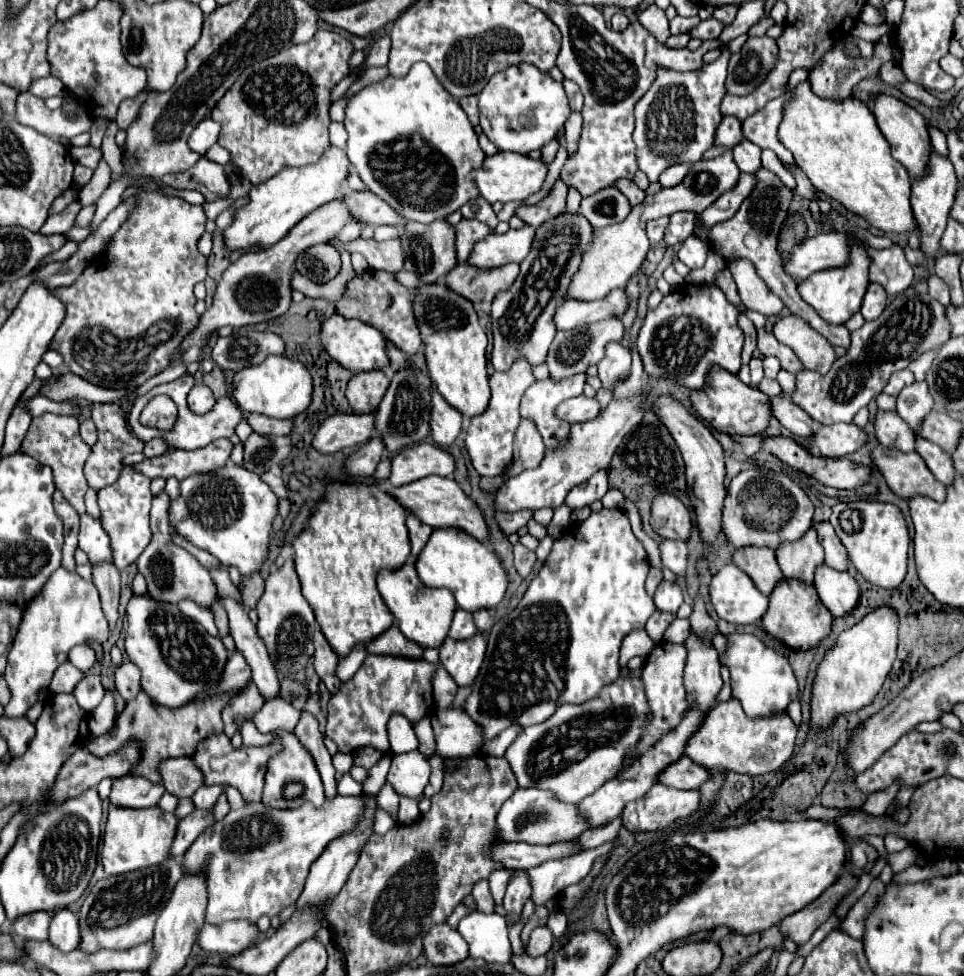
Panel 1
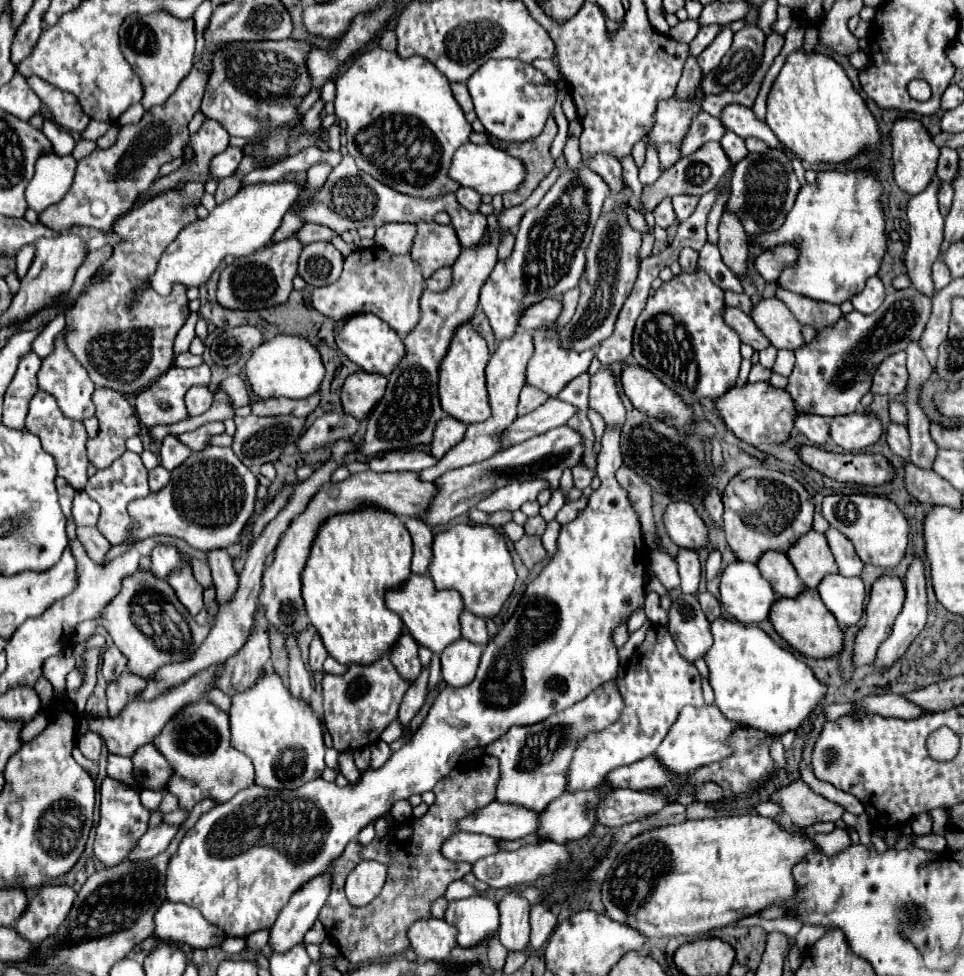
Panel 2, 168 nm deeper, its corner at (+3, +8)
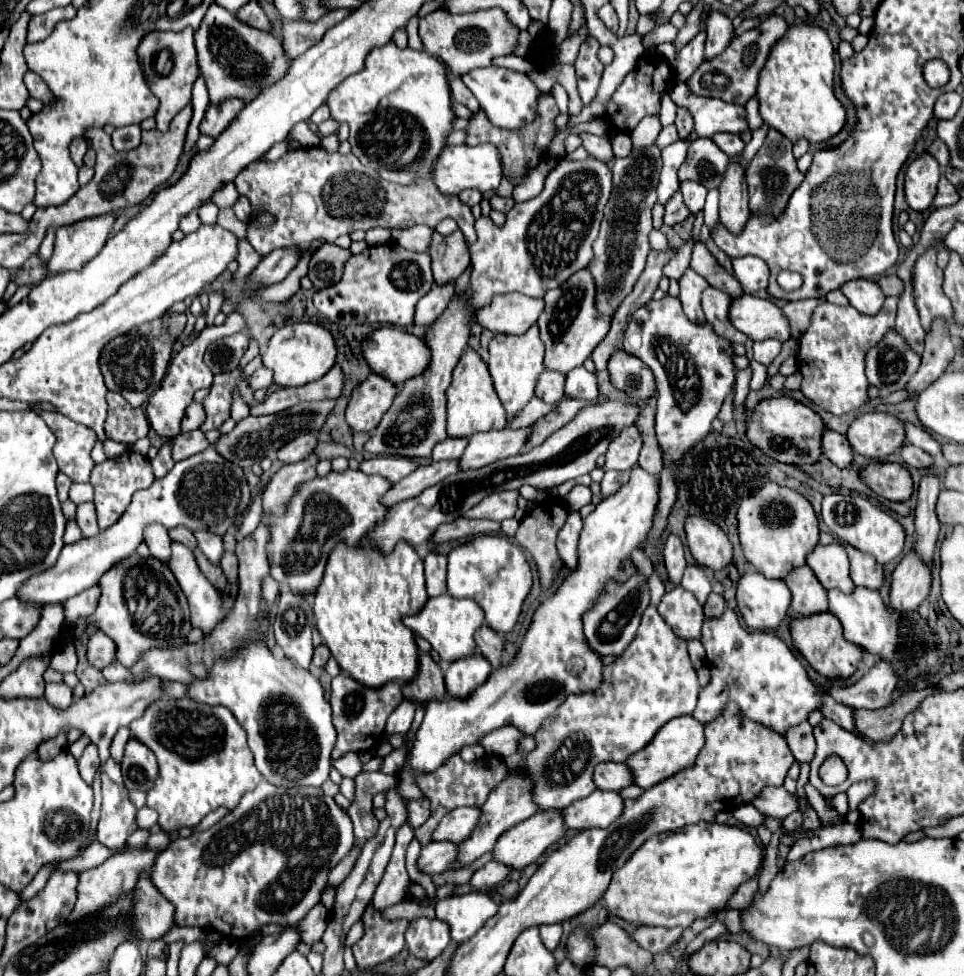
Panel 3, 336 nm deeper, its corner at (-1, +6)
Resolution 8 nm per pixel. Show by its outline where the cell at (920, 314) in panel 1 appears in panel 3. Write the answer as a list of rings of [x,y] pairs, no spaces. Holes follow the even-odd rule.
[[[886,298],[882,310],[876,316],[864,316],[852,306],[834,306],[824,302],[824,306],[816,308],[812,314],[812,324],[800,338],[798,350],[798,366],[802,374],[802,388],[800,392],[814,402],[816,406],[824,408],[826,412],[840,416],[852,410],[858,410],[868,402],[868,380],[864,374],[866,354],[868,350],[876,348],[880,340],[894,330],[898,298]]]

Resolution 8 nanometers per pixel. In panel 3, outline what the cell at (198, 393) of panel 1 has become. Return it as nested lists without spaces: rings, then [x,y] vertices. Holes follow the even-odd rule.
[[[192,400],[192,404],[186,408],[186,414],[182,418],[182,430],[196,430],[206,418],[206,410],[202,406],[202,402]]]

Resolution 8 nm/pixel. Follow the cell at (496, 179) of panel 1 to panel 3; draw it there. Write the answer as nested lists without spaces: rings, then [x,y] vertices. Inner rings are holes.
[[[480,144],[480,146],[446,146],[444,154],[440,154],[440,162],[436,162],[436,178],[434,184],[444,194],[460,194],[462,190],[476,188],[480,192],[496,190],[504,178],[502,168],[502,156],[496,146],[492,144]]]

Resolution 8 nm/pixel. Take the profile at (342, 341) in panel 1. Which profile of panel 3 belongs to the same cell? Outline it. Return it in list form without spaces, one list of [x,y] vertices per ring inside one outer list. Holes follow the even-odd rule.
[[[382,326],[382,328],[376,328],[370,334],[366,334],[366,338],[362,340],[362,352],[364,352],[364,358],[370,366],[370,370],[382,378],[394,382],[398,388],[404,384],[404,380],[420,374],[420,370],[424,370],[430,362],[430,350],[426,348],[426,344],[420,338],[416,338],[414,334],[408,334],[394,326]]]

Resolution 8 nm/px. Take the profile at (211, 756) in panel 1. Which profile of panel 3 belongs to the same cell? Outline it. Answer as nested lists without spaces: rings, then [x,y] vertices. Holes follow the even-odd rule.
[[[164,698],[154,702],[142,718],[132,722],[130,730],[158,758],[160,774],[156,786],[148,792],[148,806],[160,814],[158,824],[164,828],[164,832],[178,830],[184,826],[196,826],[208,812],[220,806],[232,810],[238,804],[240,794],[244,794],[244,790],[250,790],[262,780],[260,772],[254,766],[252,750],[246,744],[244,728],[224,706],[208,706],[192,698],[182,698],[182,700]]]

